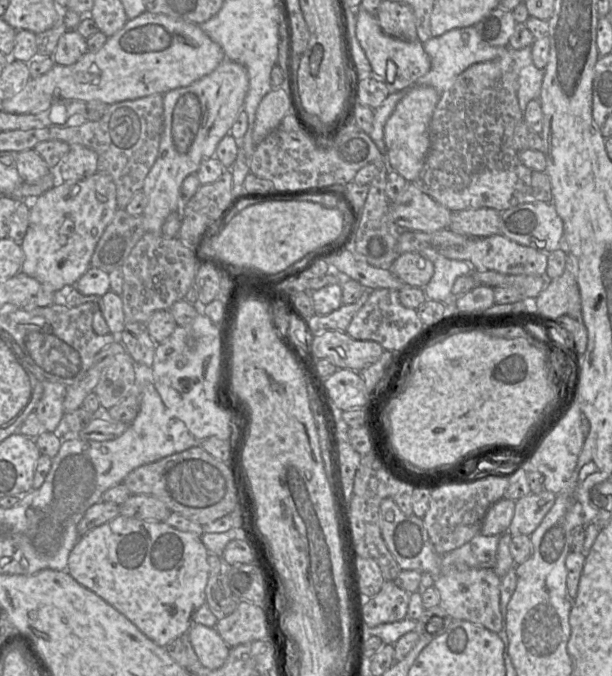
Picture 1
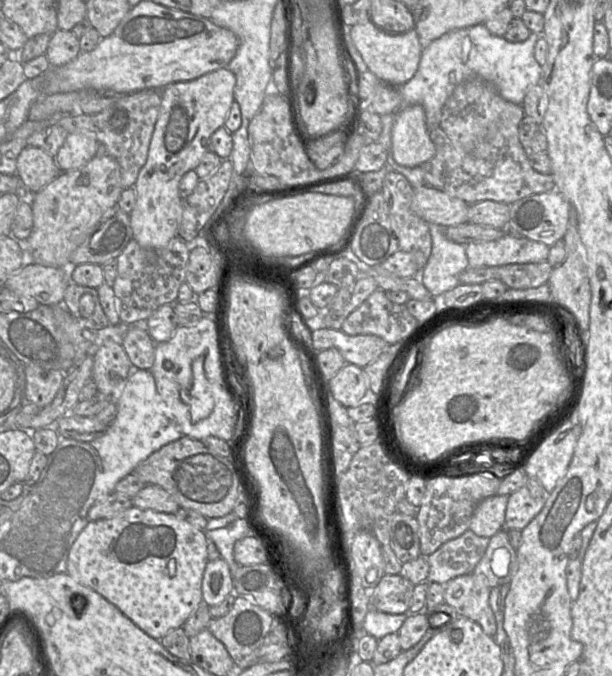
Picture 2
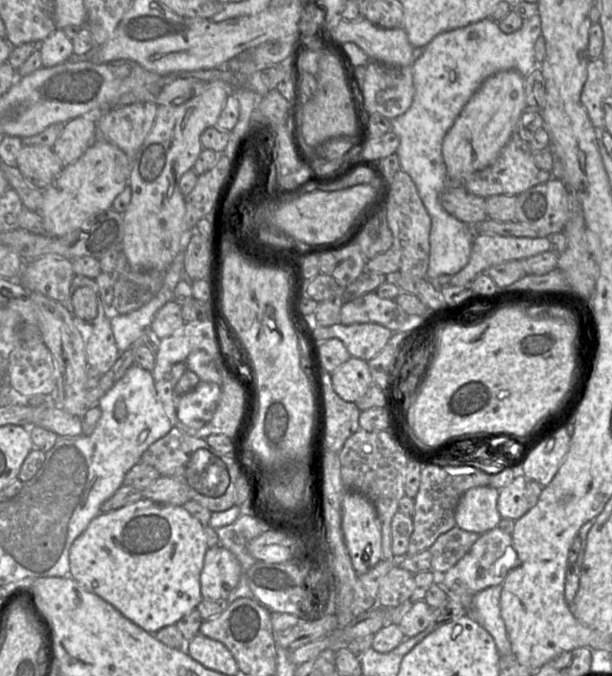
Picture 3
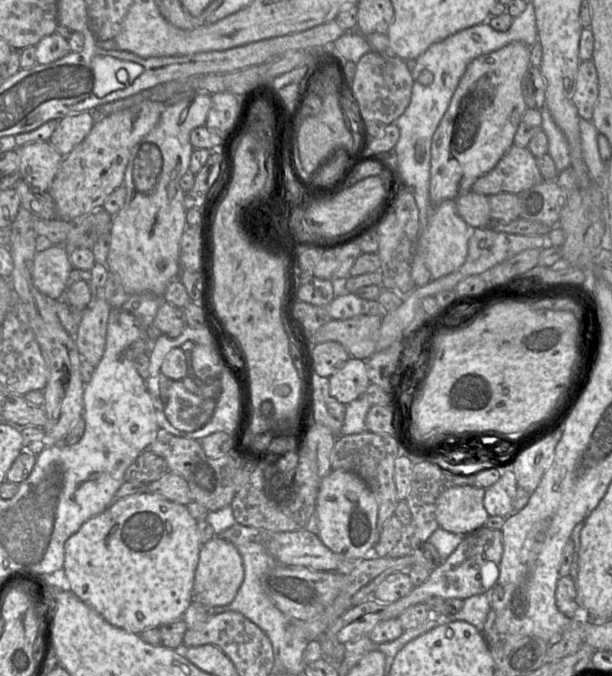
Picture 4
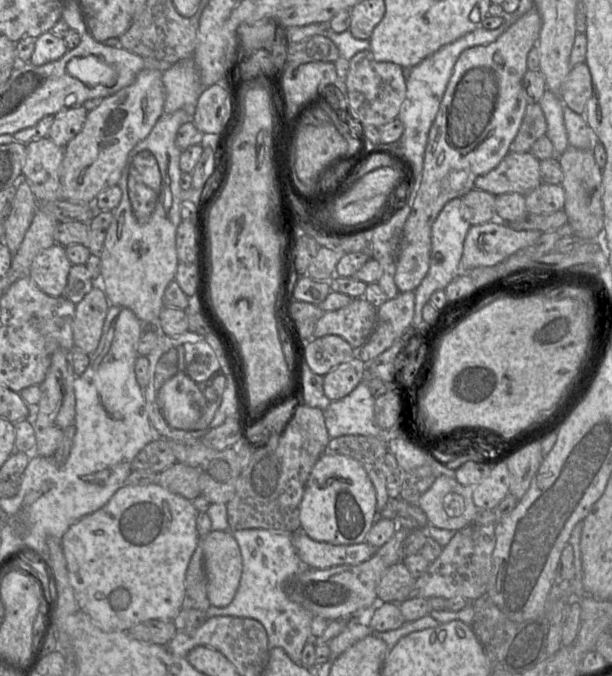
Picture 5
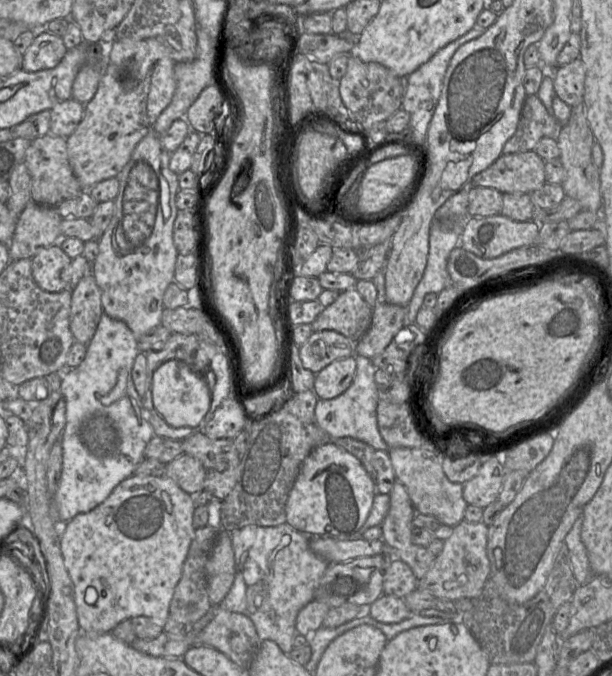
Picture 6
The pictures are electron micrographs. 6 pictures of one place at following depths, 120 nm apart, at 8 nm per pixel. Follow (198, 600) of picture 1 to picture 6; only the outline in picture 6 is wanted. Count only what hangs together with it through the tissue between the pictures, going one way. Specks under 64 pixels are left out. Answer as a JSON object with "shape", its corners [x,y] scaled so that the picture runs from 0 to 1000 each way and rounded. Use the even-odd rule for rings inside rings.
{"shape":[[[217,701],[196,713],[163,747],[144,759],[131,759],[98,780],[98,808],[105,827],[105,836],[121,864],[121,891],[127,923],[136,938],[172,938],[183,932],[199,919],[225,911],[248,916],[268,926],[276,911],[276,898],[286,870],[296,857],[299,837],[306,825],[319,781],[315,778],[315,760],[320,749],[317,734],[297,725],[281,709],[265,704],[225,704]]]}

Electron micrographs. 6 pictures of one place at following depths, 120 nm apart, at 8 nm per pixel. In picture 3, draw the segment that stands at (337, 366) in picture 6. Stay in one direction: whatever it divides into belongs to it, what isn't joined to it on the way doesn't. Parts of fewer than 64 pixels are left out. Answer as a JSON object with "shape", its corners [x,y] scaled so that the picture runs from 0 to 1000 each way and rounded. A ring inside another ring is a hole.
{"shape":[[[572,528],[541,552],[541,565],[544,577],[557,590],[585,593],[609,568],[601,534]]]}

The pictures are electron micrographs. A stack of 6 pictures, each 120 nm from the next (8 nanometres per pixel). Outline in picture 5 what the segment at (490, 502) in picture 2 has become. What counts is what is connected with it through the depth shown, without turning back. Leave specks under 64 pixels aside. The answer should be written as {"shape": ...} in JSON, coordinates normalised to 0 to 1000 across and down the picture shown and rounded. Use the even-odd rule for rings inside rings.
{"shape":[[[719,703],[688,732],[683,747],[704,777],[748,786],[775,772],[783,753],[773,743],[773,723],[775,719],[755,717],[745,707]]]}

